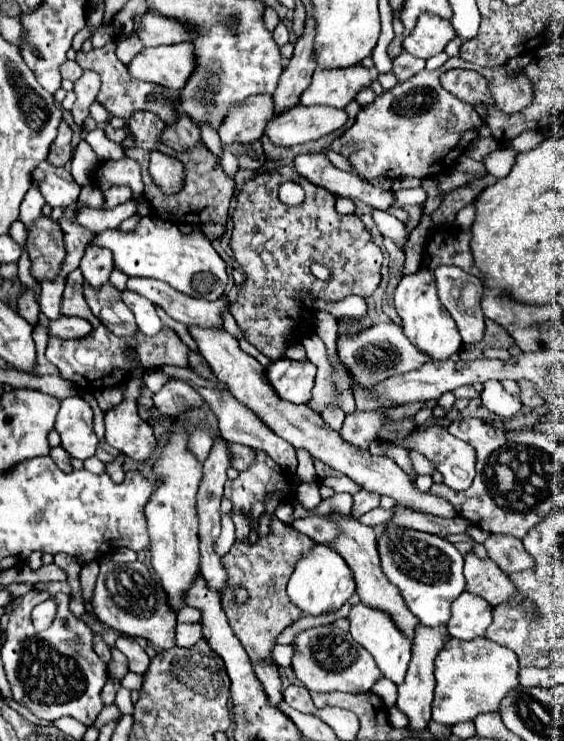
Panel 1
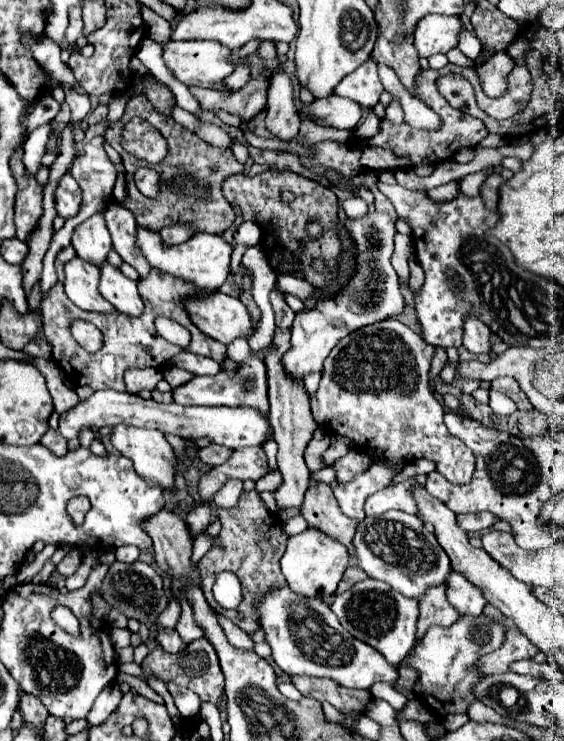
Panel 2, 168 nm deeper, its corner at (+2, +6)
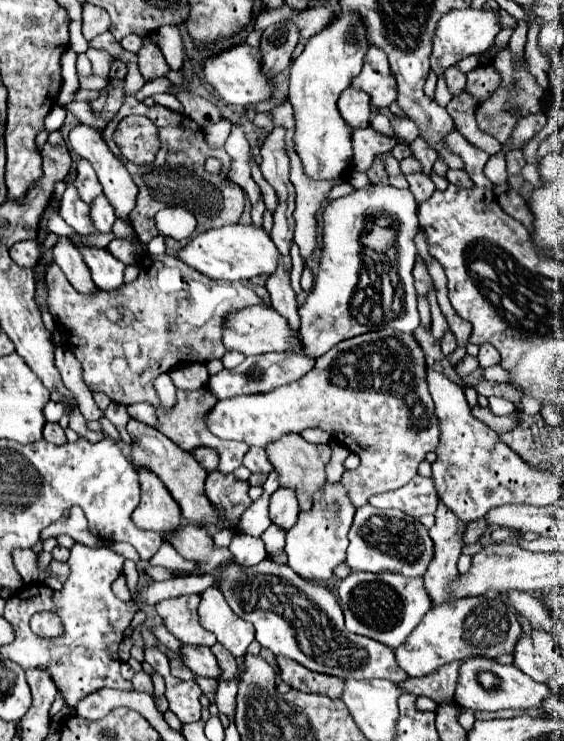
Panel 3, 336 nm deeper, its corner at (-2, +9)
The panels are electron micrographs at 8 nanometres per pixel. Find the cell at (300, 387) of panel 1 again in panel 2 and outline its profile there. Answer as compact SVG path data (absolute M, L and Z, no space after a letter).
M369 210L361 218L347 218L343 226L355 244L355 274L341 290L337 290L337 294L319 298L313 308L305 308L295 316L291 348L283 356L285 370L295 378L303 378L311 372L321 372L323 360L329 356L331 348L335 348L335 344L347 334L387 318L397 318L405 310L399 276L391 266L393 236L397 234L395 220L387 212Z

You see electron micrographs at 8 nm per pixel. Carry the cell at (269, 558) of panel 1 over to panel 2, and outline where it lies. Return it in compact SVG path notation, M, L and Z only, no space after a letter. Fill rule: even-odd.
M243 490L241 496L239 496L239 502L233 508L217 508L215 514L221 520L221 532L215 538L211 550L199 560L199 574L201 574L201 580L203 580L203 594L205 594L207 602L215 612L227 616L243 632L255 632L255 630L259 630L259 624L255 622L253 604L263 594L263 590L271 590L273 586L285 584L279 560L285 552L287 536L281 530L279 520L263 508L263 502L259 500L257 490L251 490L251 492ZM225 570L237 574L237 578L243 586L243 600L233 610L221 608L215 600L213 592L211 592L211 588L215 584L215 576L219 572L225 572Z

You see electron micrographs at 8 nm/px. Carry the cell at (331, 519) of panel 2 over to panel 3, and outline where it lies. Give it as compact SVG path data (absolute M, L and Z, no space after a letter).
M295 433L285 435L283 439L267 445L265 449L267 449L267 455L269 455L273 467L281 475L279 483L297 491L297 499L299 499L301 511L311 509L311 495L315 495L319 489L323 489L323 485L327 481L327 477L325 477L325 465L329 463L329 459L333 455L333 449L329 445L307 443L301 435L295 435Z

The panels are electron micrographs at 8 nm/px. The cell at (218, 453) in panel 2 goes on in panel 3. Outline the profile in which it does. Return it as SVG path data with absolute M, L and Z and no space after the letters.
M199 447L195 451L191 451L193 457L199 461L199 465L207 471L215 471L219 465L219 453L215 453L215 449L209 447Z

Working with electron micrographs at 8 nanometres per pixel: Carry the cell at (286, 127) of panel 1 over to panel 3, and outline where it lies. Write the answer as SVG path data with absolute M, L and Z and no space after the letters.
M349 87L341 93L337 107L339 107L339 113L345 117L345 121L351 127L369 127L371 103L369 103L367 93Z

